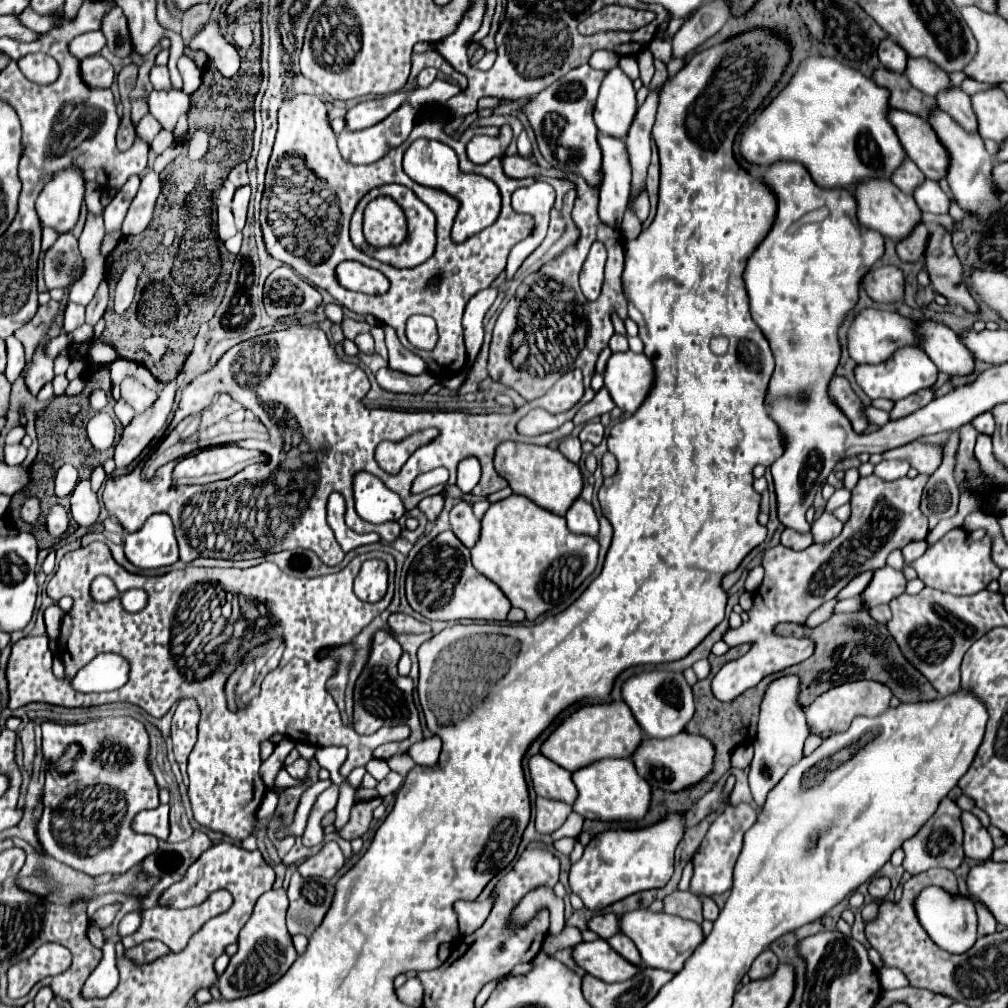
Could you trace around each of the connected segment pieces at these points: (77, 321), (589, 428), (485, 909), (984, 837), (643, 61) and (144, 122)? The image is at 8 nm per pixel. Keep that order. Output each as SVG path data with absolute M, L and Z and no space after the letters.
M69 304L67 306L67 334L79 328L83 322L85 322L85 306Z
M589 422L585 424L585 428L579 432L579 440L581 442L591 442L591 444L599 444L605 438L605 428L601 422Z
M491 898L479 902L479 900L473 900L473 902L467 902L467 900L457 900L455 902L455 914L457 914L457 920L459 920L459 930L461 934L471 934L475 932L483 920L487 918L489 910L491 910Z
M963 812L961 814L961 822L963 822L963 830L965 830L965 856L975 858L975 860L983 860L989 858L993 852L993 842L987 830L983 830L983 824L979 822L979 818L971 812Z
M643 50L637 54L637 62L639 62L639 70L641 70L641 80L643 80L643 86L649 86L651 78L653 78L653 56L649 50Z
M145 114L145 116L139 120L139 124L137 124L137 136L139 136L141 140L145 140L147 144L153 142L153 138L157 136L159 130L161 130L161 124L159 124L151 114Z

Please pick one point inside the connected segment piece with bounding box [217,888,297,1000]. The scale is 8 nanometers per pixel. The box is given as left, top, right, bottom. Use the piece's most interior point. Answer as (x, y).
(266, 952)

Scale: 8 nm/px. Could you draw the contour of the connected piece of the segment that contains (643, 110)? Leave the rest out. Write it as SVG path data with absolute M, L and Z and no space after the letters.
M661 86L649 90L647 100L643 106L639 106L637 116L631 124L631 130L625 138L629 158L631 158L631 168L633 168L631 196L637 192L639 186L645 184L645 178L647 178L647 166L651 160L651 126L653 126L655 112L657 112L657 94L659 92L661 92Z

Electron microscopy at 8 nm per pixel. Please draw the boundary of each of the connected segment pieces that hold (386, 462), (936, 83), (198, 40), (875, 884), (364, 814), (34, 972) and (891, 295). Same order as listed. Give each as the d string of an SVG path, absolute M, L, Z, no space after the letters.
M428 428L421 432L416 432L403 442L381 442L375 450L375 460L377 464L387 472L387 474L397 474L401 466L407 462L407 458L415 452L415 448L427 444L429 440L436 438L439 431L436 428Z
M909 58L905 76L917 90L921 90L927 96L937 96L939 92L953 88L949 76L941 68L923 58Z
M215 18L189 42L191 48L201 48L207 53L209 60L219 68L223 76L235 76L239 70L239 54L233 44L229 44L219 28Z
M873 878L869 884L869 894L875 900L885 900L891 892L891 882L889 878Z
M375 798L375 800L369 800L369 802L357 802L351 810L351 818L349 822L343 826L343 830L339 832L345 840L353 840L353 838L359 838L367 832L369 824L371 824L371 818L373 818L373 810L381 804L381 798Z
M47 942L39 946L31 958L21 960L19 964L13 964L11 970L7 970L9 996L11 998L25 996L35 982L43 980L45 976L65 972L69 964L71 964L71 952L67 952L67 948L63 948L61 944Z
M881 266L871 270L865 276L863 286L871 296L871 300L877 304L893 304L903 300L905 296L903 272L895 266Z

